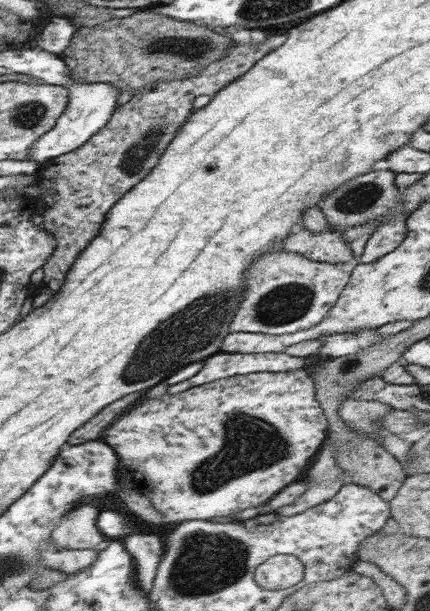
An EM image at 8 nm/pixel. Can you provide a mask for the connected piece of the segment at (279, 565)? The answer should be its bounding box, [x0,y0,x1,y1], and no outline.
[256,555,304,592]

